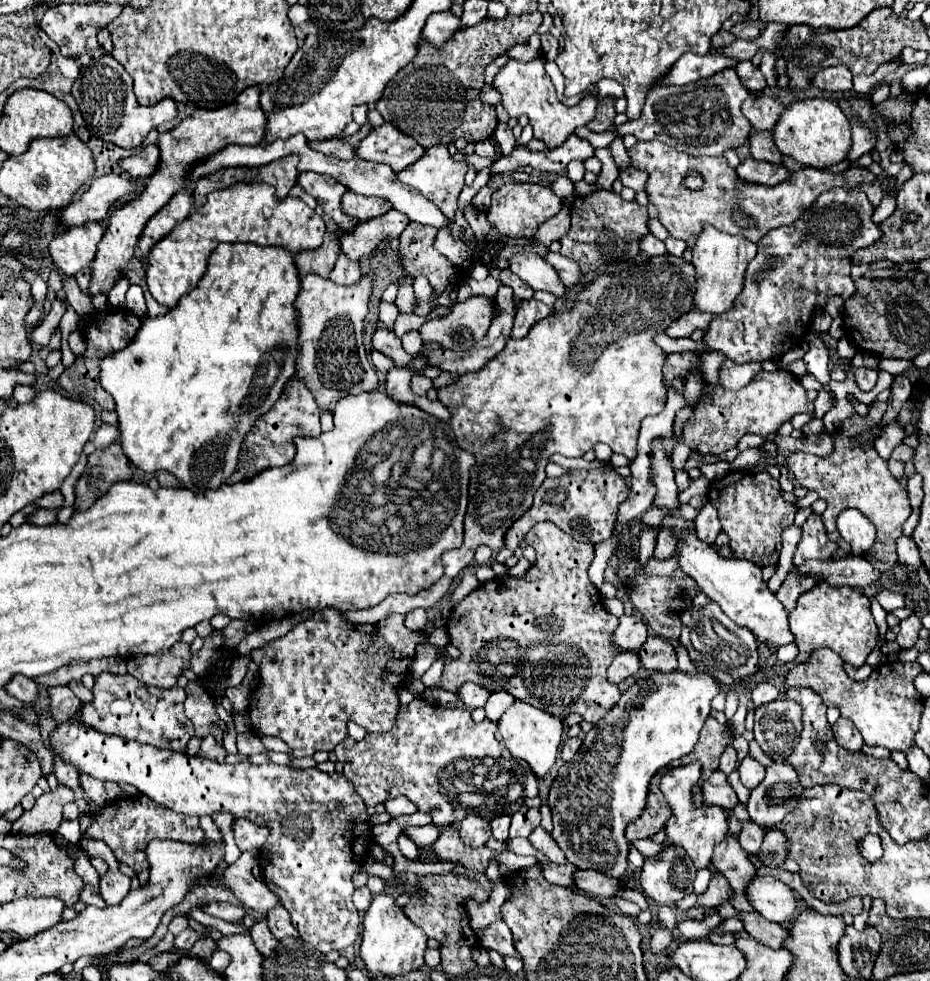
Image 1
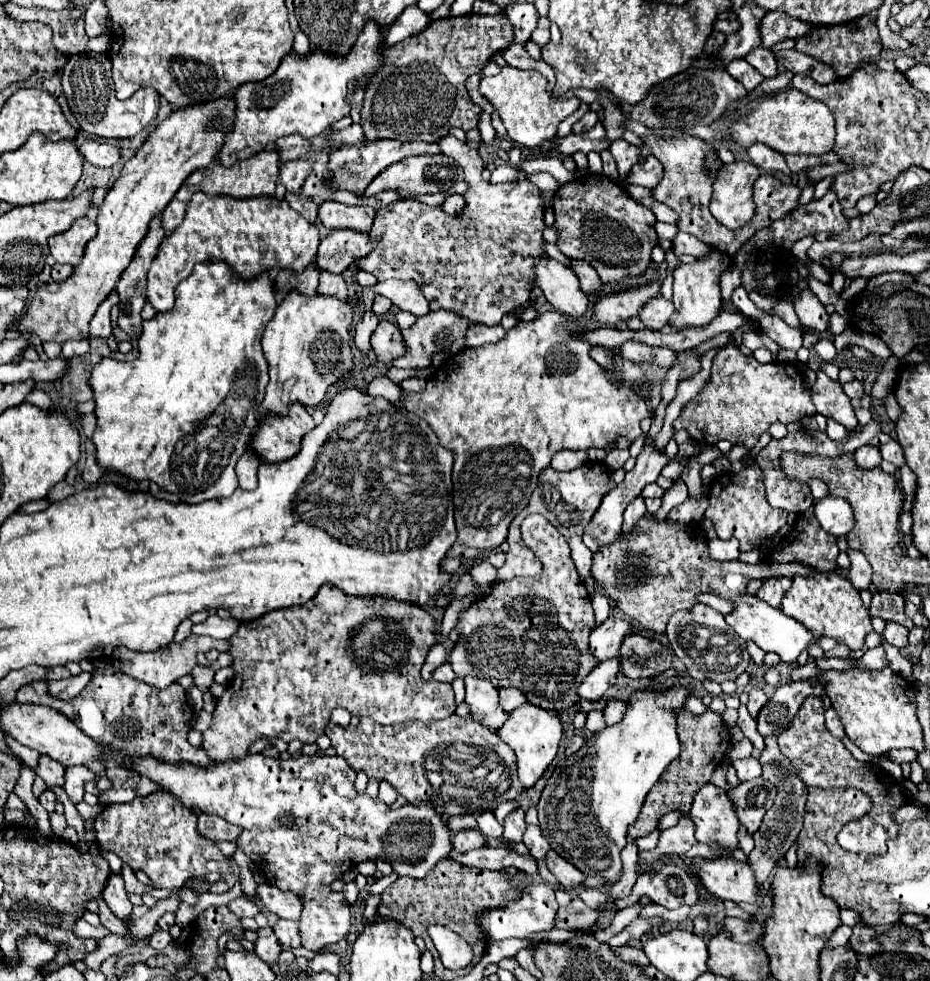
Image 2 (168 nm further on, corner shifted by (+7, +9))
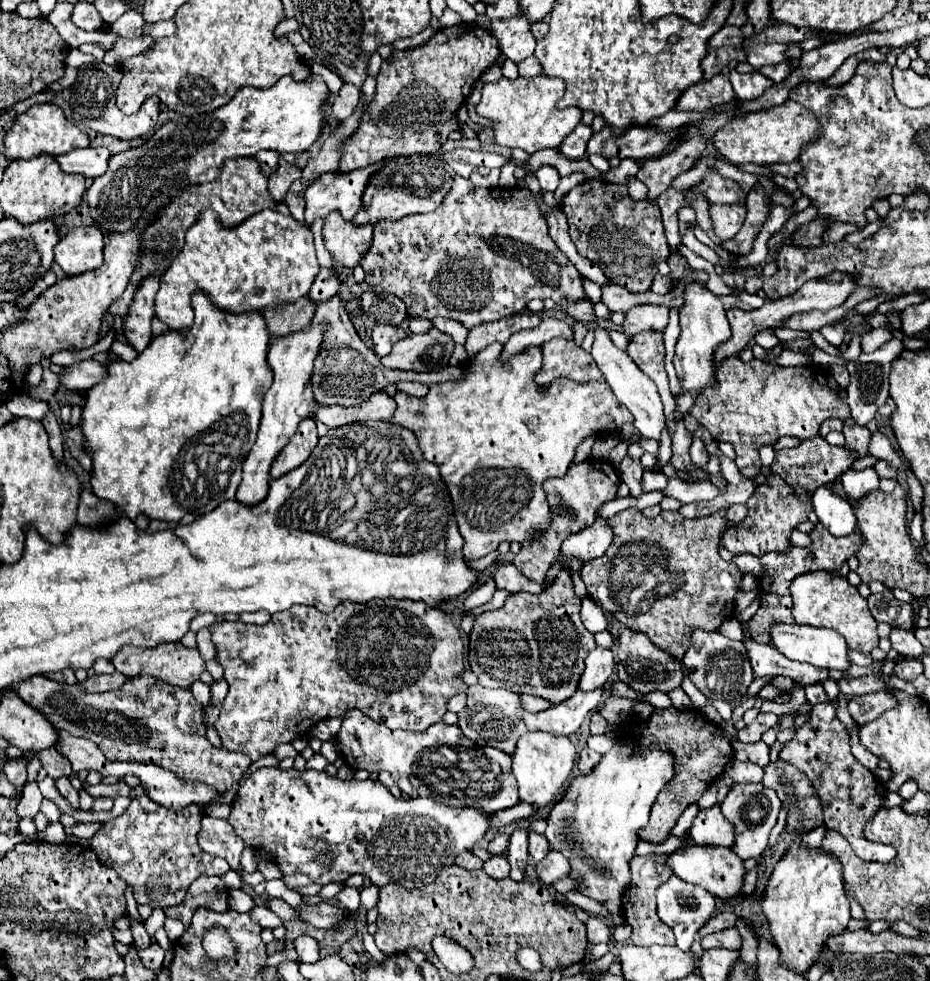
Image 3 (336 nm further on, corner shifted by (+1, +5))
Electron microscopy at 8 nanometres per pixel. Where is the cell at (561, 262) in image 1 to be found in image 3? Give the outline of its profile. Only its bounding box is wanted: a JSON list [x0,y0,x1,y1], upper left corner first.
[601,283,684,311]

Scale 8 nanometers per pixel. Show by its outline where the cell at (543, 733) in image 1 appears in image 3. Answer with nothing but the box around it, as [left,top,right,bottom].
[513,731,577,807]

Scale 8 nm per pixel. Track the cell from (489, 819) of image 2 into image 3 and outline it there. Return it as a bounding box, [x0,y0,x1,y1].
[487,833,509,855]

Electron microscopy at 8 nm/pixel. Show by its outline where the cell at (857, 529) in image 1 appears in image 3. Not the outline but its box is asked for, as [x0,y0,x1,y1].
[811,487,857,537]

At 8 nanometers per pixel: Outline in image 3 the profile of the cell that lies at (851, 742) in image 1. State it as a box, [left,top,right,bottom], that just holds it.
[847,691,895,727]

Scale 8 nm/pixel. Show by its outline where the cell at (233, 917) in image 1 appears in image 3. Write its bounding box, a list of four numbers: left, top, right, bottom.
[249,905,283,929]

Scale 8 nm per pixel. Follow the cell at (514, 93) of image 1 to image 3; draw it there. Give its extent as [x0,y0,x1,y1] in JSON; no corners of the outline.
[475,75,583,153]

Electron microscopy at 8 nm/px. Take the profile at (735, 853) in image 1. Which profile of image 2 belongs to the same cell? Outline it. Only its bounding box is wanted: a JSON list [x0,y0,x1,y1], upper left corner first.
[689,783,739,849]

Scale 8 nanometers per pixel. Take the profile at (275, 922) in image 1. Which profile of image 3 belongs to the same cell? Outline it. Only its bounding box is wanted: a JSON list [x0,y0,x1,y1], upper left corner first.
[293,935,321,963]

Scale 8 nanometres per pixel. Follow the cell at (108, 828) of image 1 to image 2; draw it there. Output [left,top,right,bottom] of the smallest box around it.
[95,791,229,889]

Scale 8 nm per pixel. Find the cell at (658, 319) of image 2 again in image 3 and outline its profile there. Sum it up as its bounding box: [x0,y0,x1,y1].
[623,305,669,335]

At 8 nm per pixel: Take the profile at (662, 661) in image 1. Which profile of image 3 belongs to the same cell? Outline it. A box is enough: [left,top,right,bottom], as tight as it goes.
[617,629,683,693]

